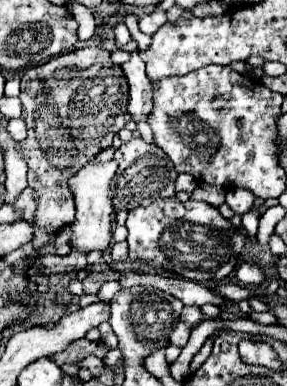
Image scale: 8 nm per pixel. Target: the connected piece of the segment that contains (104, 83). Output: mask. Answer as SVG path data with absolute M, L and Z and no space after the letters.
M86 46L62 54L38 68L26 70L22 74L20 100L22 100L22 118L28 126L28 138L18 146L28 164L28 186L34 190L36 198L36 212L32 224L46 234L56 234L60 228L74 222L76 208L66 184L68 176L74 170L78 170L92 154L108 148L118 130L126 126L124 112L128 104L128 82L122 68L110 62L108 50L98 46Z

